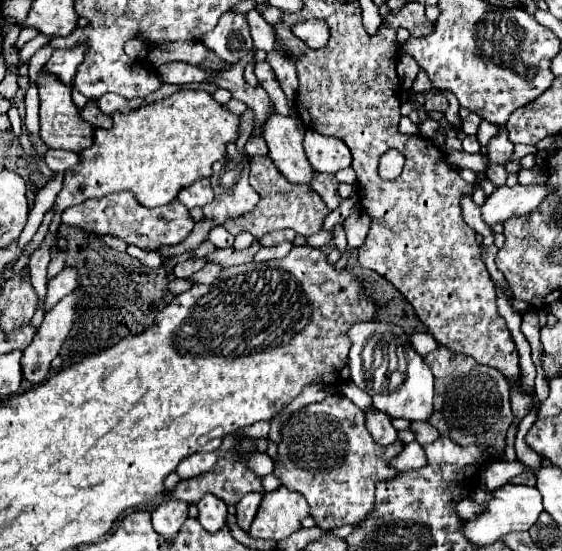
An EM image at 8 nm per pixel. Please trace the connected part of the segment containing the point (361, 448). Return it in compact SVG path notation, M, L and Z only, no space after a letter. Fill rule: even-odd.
M327 395L321 403L293 413L281 429L279 461L275 461L273 473L289 491L297 491L307 499L311 507L309 515L321 529L335 529L355 525L369 515L375 485L397 475L387 463L401 453L401 449L401 441L389 447L377 445L365 427L365 413L343 395Z

